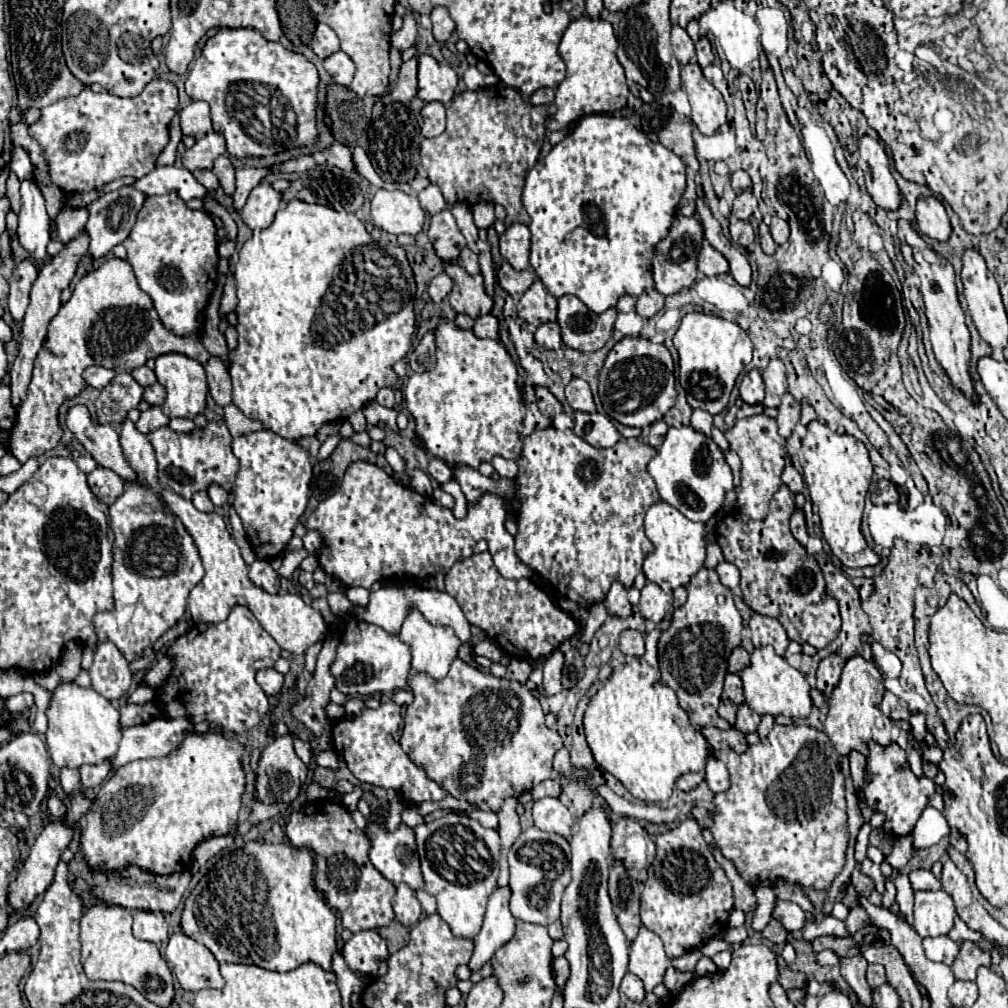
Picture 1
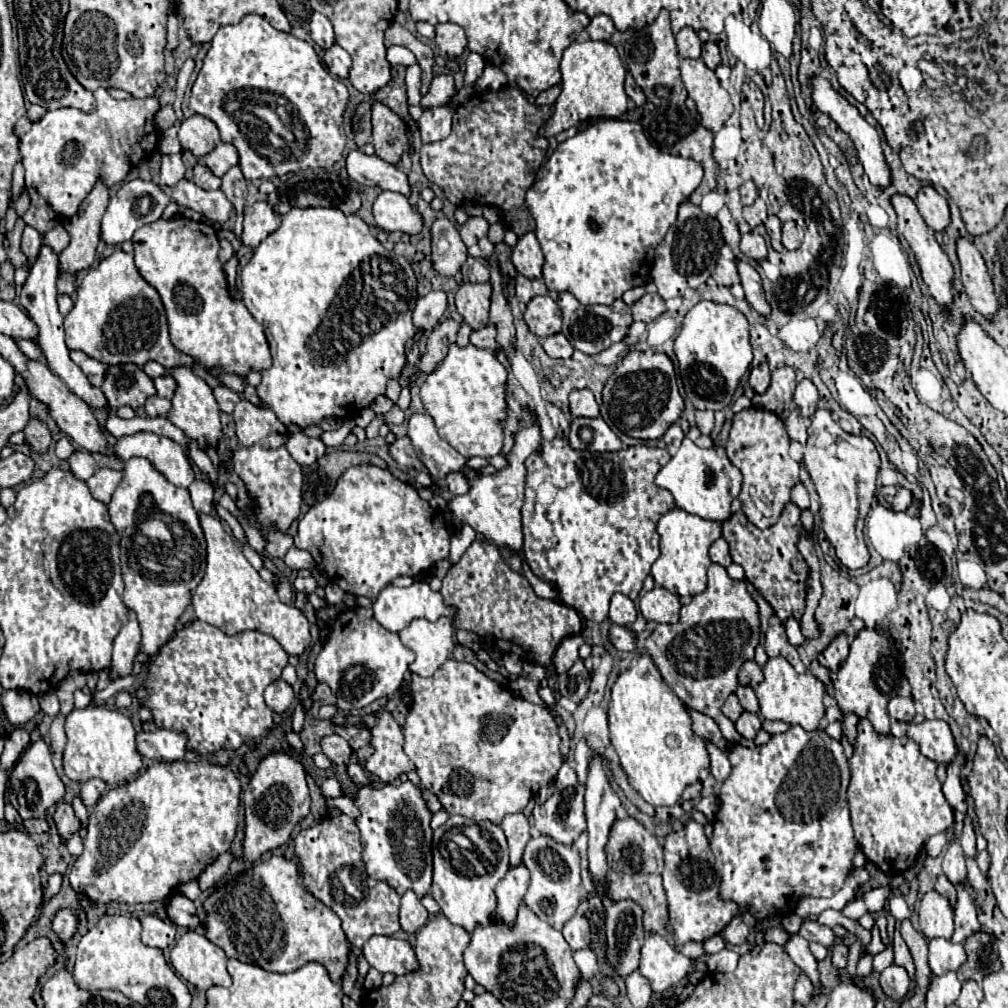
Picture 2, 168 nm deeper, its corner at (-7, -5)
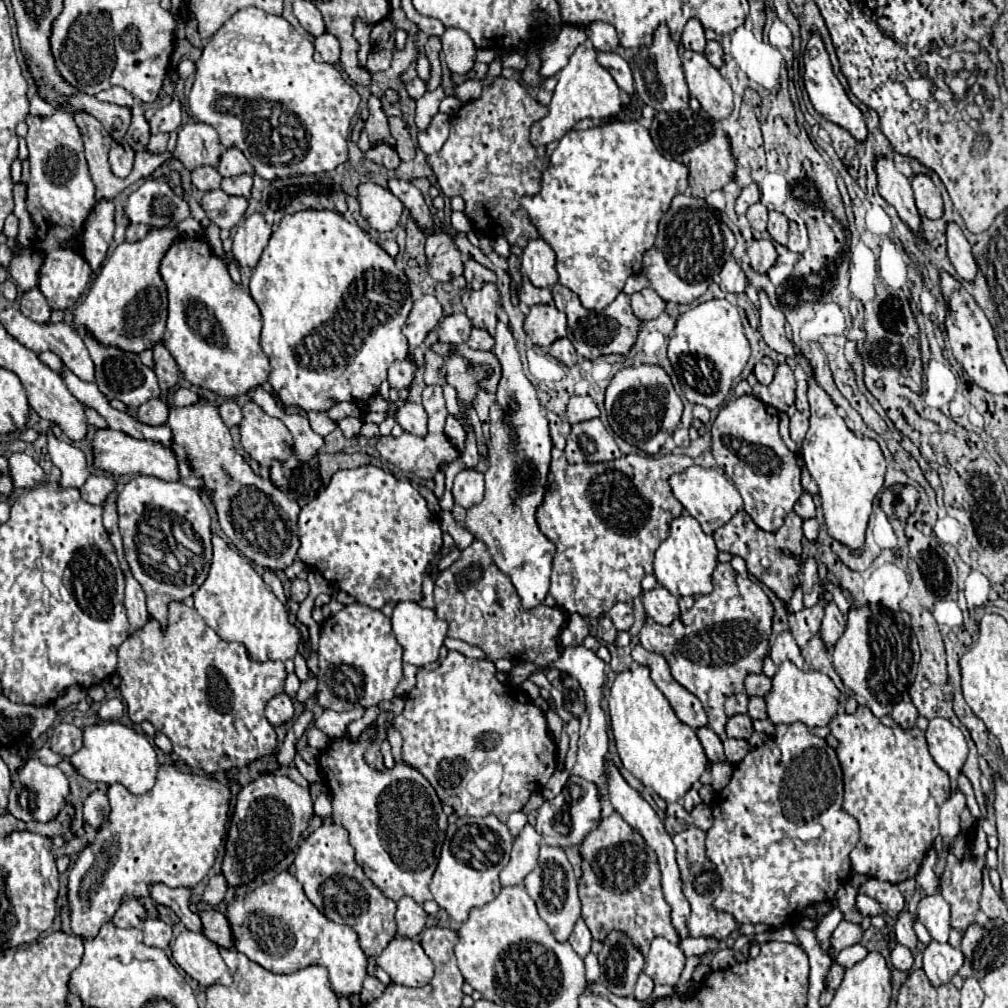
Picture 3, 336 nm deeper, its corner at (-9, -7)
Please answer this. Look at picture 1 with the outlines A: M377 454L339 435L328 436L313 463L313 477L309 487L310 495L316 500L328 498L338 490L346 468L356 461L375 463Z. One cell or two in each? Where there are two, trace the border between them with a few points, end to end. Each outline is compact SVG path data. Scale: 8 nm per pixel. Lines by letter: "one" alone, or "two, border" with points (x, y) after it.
A: two, border (341, 439), (324, 459), (316, 460)

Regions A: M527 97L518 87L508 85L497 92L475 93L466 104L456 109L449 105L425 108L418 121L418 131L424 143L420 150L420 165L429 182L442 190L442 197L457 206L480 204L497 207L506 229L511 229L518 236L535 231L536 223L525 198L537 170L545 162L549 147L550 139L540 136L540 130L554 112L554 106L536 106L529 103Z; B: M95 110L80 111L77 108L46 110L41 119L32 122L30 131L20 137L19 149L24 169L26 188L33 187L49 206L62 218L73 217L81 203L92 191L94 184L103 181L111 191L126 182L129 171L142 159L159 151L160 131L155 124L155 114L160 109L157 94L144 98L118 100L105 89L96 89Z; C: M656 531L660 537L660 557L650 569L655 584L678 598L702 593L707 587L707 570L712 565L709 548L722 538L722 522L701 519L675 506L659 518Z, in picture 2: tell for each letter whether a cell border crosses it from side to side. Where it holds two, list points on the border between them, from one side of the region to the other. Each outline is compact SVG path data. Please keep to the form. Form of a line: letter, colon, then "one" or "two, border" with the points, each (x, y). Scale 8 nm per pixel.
A: two, border (454, 109), (450, 132), (444, 138), (424, 144)
B: one
C: one

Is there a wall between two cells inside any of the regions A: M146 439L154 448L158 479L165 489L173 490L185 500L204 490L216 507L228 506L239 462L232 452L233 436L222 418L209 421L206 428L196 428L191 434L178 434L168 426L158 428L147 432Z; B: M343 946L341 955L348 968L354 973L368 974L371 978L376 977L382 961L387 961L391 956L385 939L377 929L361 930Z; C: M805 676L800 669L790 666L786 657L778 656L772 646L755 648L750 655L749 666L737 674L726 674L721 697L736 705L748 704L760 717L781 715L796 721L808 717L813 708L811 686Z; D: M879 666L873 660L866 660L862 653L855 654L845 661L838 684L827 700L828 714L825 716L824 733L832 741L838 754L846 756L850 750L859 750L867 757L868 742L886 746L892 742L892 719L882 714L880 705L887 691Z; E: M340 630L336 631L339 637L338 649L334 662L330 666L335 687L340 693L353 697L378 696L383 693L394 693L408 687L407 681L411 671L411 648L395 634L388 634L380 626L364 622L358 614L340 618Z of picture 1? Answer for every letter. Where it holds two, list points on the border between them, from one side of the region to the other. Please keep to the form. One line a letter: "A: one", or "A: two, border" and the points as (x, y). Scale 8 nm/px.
A: two, border (204, 490), (214, 482), (221, 485), (229, 493)
B: one
C: two, border (739, 673), (743, 688), (745, 702)
D: one
E: one

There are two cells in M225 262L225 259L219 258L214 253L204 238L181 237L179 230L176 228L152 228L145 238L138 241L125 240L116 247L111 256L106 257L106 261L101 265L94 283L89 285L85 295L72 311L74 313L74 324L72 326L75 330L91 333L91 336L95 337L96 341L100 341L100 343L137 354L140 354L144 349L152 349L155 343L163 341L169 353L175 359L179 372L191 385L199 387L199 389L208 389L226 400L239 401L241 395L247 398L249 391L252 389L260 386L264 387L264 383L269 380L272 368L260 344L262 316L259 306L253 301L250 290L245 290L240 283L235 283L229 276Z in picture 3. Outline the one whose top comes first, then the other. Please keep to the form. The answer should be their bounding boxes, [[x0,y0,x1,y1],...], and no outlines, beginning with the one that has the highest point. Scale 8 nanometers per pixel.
[[74,228,180,354],[160,237,272,401]]

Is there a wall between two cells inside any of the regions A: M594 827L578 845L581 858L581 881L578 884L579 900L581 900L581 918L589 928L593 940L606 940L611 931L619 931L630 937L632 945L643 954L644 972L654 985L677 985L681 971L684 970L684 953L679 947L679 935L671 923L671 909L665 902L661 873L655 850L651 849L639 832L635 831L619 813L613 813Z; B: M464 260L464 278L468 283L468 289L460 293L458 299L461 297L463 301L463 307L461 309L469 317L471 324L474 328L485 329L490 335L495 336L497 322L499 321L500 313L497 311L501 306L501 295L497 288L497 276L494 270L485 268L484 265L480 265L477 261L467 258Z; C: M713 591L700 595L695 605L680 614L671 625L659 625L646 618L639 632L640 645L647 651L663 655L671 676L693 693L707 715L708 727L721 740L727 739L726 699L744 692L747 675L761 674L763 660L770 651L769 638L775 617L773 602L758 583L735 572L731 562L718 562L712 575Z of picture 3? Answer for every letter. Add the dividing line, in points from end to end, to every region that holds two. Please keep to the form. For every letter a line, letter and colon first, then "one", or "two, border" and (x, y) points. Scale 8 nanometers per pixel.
A: two, border (678, 946), (662, 936), (657, 936), (650, 943), (645, 958)
B: two, border (495, 284), (487, 282), (478, 289), (468, 288)
C: one

